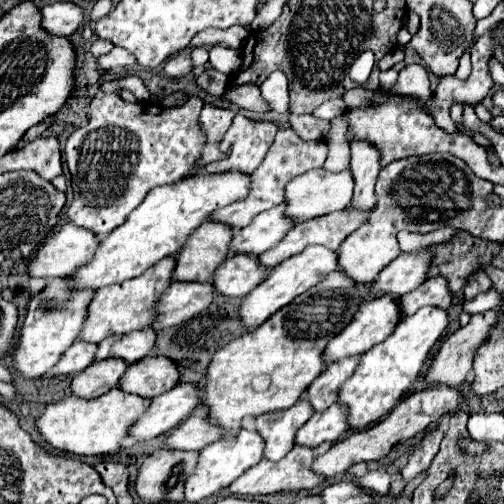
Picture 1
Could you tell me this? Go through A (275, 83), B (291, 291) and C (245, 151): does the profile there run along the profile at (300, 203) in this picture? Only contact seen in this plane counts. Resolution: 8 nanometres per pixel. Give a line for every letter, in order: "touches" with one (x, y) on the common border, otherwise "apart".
A: apart
B: apart
C: apart

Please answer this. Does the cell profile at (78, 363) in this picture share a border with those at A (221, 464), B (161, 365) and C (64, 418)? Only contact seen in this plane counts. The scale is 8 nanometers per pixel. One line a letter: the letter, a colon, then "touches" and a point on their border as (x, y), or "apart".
A: apart
B: apart
C: apart

